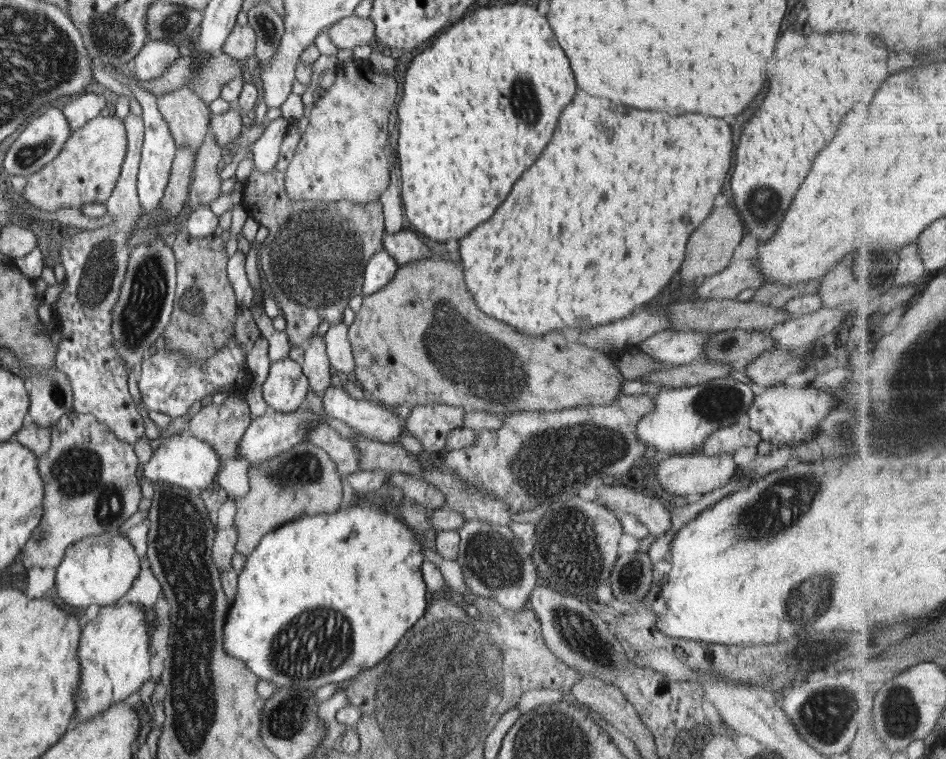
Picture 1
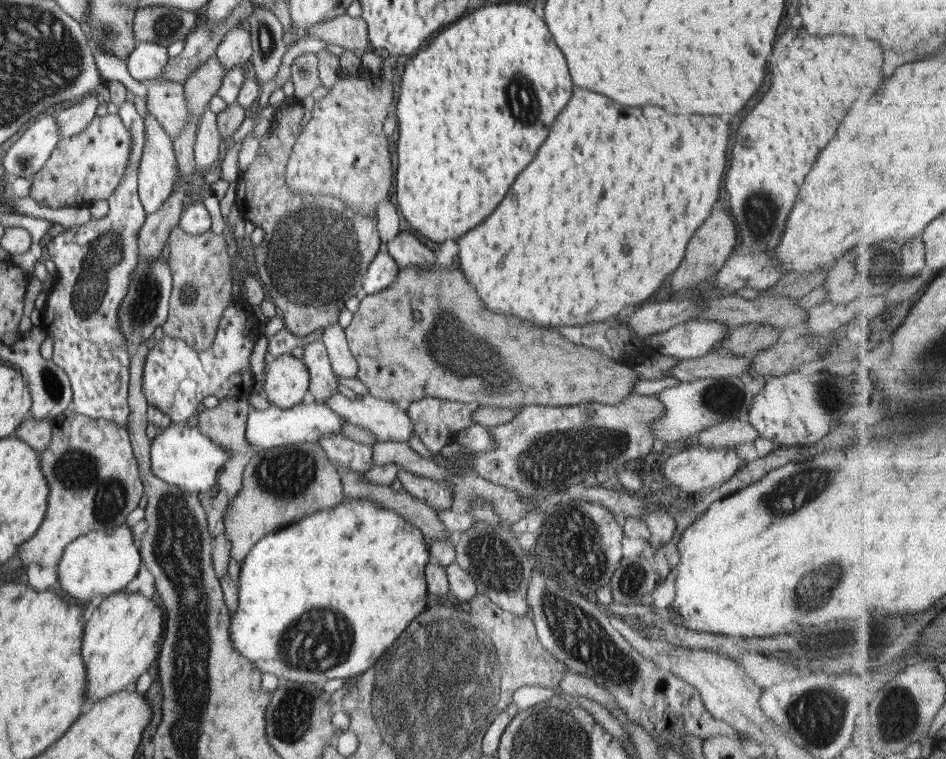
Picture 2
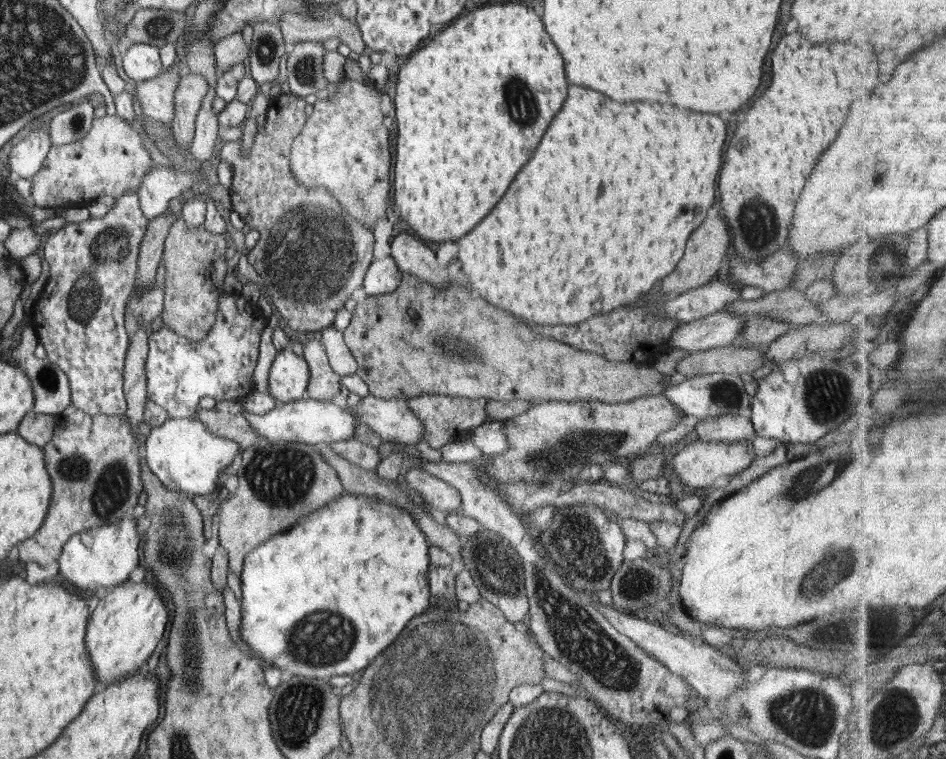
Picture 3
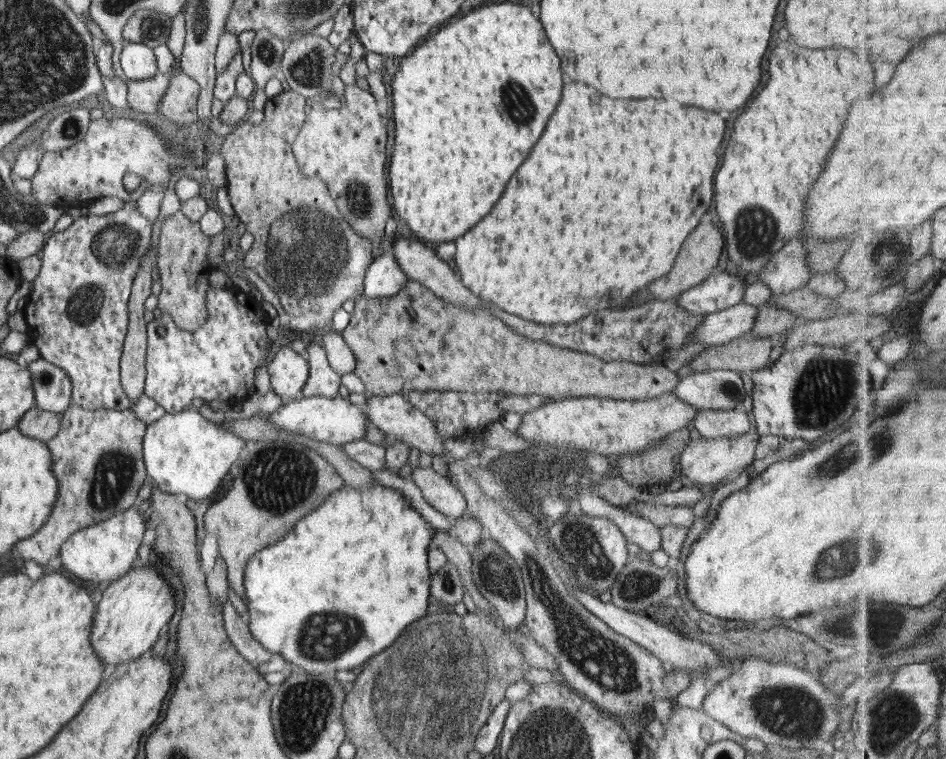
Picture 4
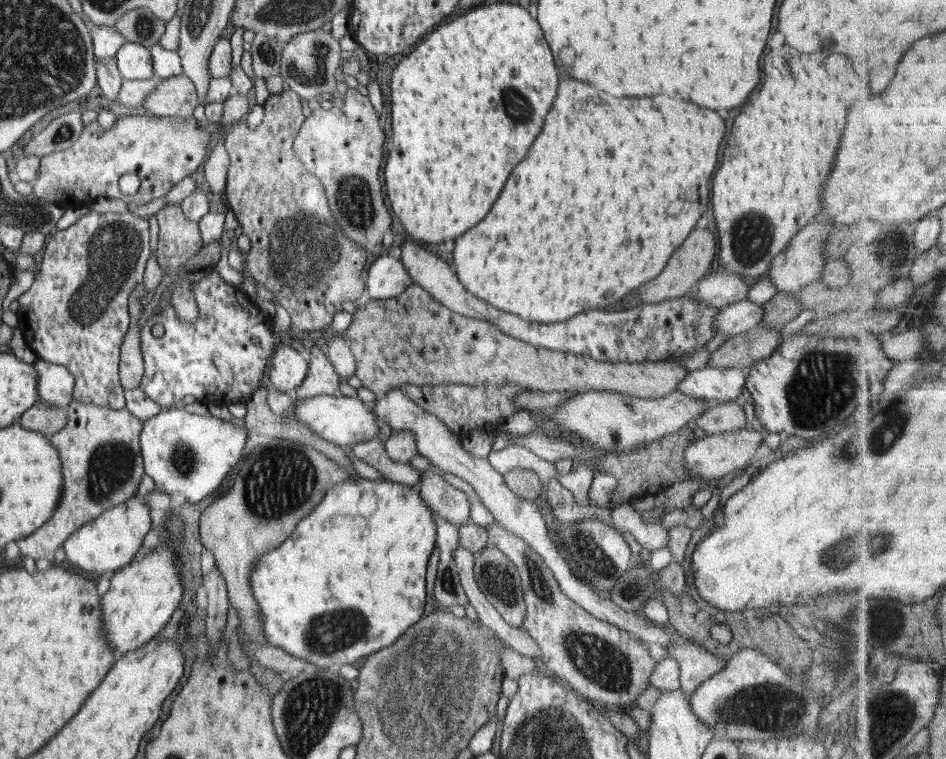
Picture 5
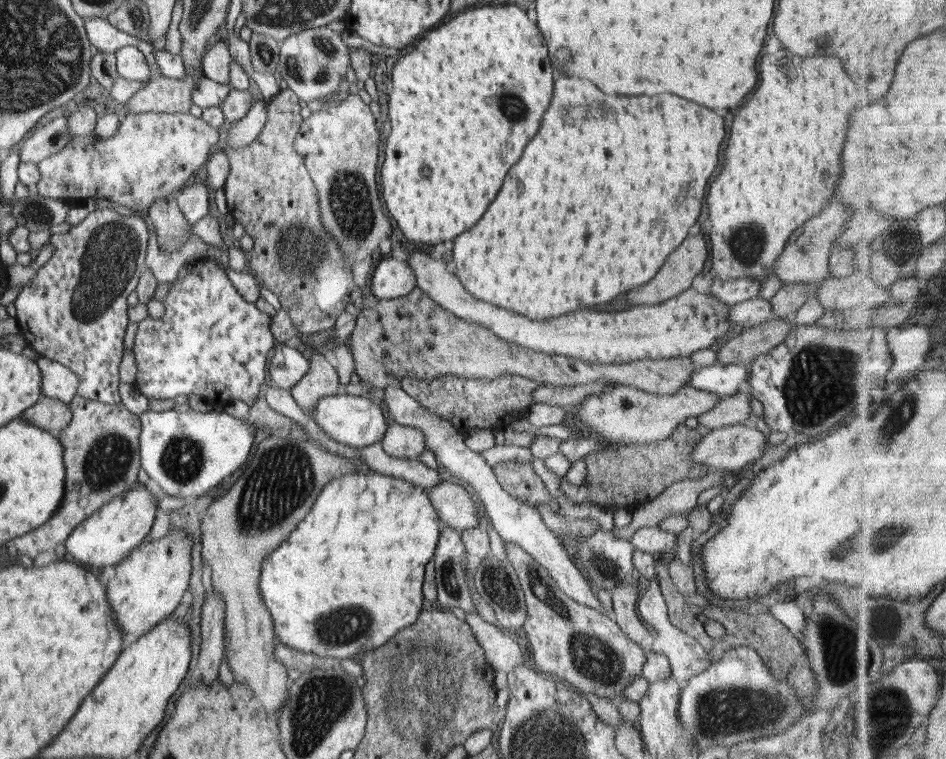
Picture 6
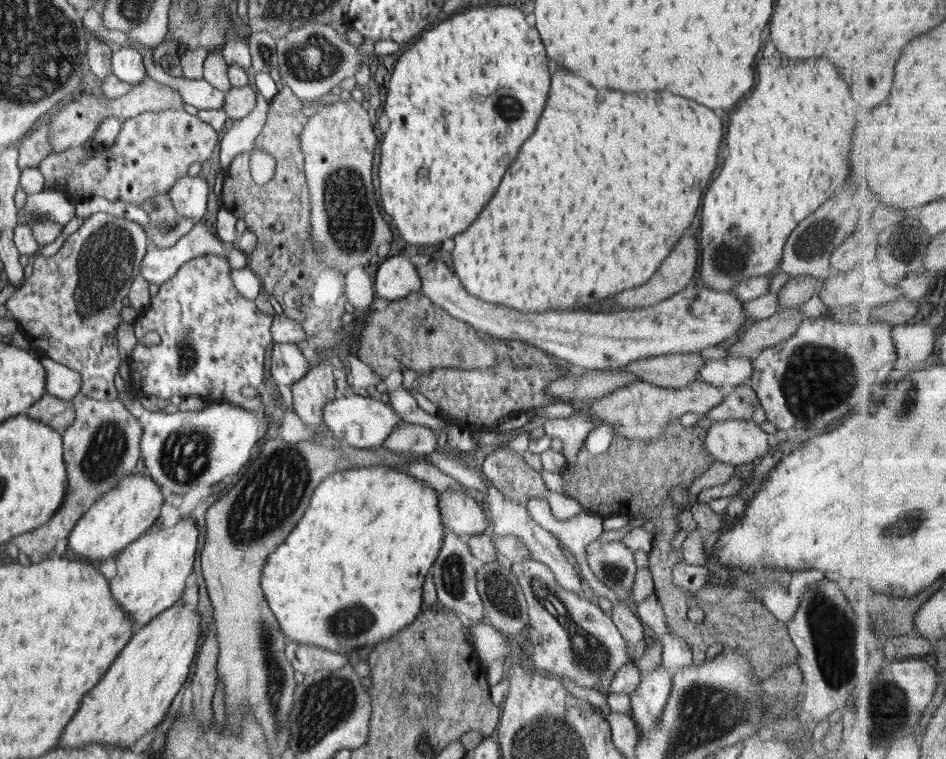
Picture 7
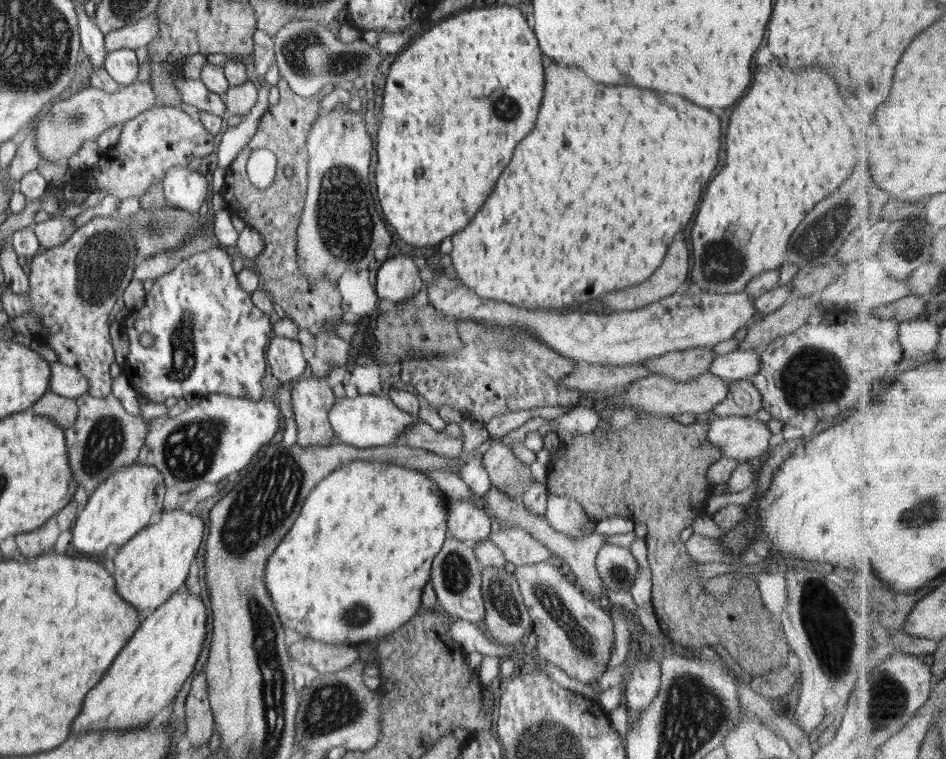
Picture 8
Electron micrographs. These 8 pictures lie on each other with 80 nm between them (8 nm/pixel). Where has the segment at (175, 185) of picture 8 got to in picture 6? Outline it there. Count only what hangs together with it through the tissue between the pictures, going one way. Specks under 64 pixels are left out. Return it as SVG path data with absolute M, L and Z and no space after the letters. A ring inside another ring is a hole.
M195 182L190 187L184 185L182 188L174 194L175 199L186 220L193 225L203 216L208 215L208 206L210 206L208 187ZM183 187L186 188L182 189Z

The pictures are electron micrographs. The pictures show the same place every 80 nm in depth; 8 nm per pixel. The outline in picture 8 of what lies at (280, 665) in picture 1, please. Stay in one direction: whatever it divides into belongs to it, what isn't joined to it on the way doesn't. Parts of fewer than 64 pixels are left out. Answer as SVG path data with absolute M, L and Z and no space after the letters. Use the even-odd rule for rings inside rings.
M350 461L340 468L325 476L315 487L306 502L304 508L294 522L292 530L286 534L286 538L280 541L278 548L268 557L265 564L264 582L279 619L284 626L292 628L300 636L319 640L331 645L357 645L359 643L376 642L378 639L392 634L396 628L400 628L412 618L421 604L421 596L426 583L431 580L432 563L436 555L443 547L448 535L448 497L438 488L438 485L424 472L400 467L392 463L375 461Z

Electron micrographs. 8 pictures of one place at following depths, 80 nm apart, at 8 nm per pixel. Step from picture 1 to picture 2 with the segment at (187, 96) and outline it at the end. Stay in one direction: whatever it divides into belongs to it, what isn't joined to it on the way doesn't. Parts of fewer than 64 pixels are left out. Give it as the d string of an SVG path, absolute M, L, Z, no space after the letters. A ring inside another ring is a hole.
M156 78L145 80L147 86L147 110L153 114L157 121L164 127L164 130L172 137L180 136L189 121L189 104L184 94L184 85L173 80L162 80Z

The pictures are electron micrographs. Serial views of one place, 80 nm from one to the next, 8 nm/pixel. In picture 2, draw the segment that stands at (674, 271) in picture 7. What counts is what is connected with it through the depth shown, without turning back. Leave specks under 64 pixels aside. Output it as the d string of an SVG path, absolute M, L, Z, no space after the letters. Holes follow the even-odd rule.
M718 210L714 212L698 230L696 234L692 236L690 244L688 244L688 250L686 250L686 256L680 264L680 268L674 272L670 284L674 292L689 289L694 284L702 282L702 280L708 279L713 274L716 274L727 261L729 256L734 252L736 246L736 240L738 240L739 232L737 231L736 224L730 216L730 212L726 210Z

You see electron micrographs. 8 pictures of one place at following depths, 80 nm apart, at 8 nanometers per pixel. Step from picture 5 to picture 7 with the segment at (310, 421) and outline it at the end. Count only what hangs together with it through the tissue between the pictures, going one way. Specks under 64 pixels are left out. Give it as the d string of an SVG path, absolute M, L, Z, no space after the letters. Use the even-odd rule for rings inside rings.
M357 395L335 398L332 402L328 402L324 406L324 423L327 430L333 432L334 438L343 445L370 450L382 446L392 429L403 422L384 398L375 400L373 397L364 398Z

